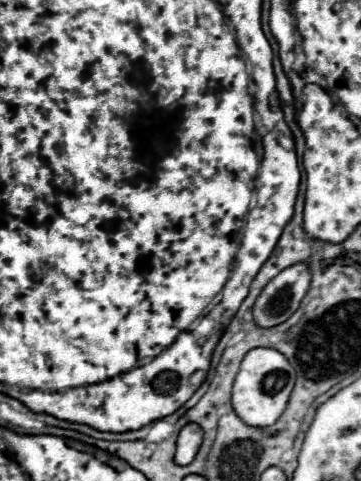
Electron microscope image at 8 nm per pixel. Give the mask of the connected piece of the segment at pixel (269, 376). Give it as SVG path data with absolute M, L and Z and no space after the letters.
M251 349L233 383L233 409L251 427L273 425L285 411L295 387L295 369L277 349Z

